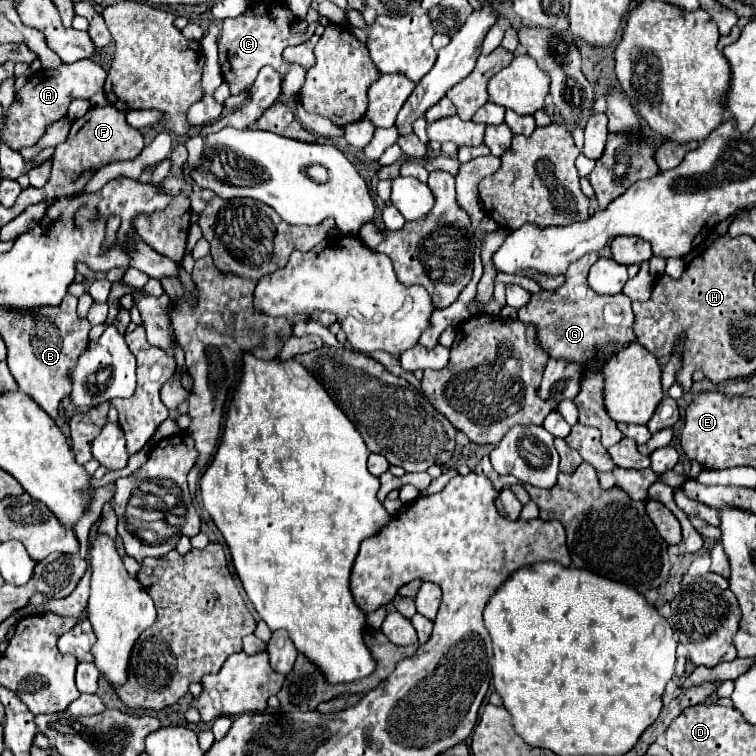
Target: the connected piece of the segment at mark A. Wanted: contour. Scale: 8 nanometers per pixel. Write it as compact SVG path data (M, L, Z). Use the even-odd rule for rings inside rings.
M89 59L75 61L71 65L61 65L59 69L47 69L45 73L33 75L31 81L19 91L19 99L23 101L9 107L11 111L7 113L7 129L3 131L1 141L5 141L11 149L35 145L45 135L45 129L67 113L69 103L73 99L91 99L95 93L103 93L105 79L107 79L107 71Z

